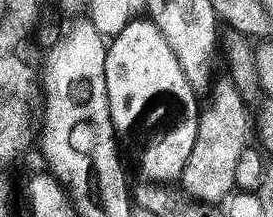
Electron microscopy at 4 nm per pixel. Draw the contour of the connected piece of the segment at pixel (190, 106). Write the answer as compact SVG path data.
M151 18L132 19L120 35L110 40L105 75L110 116L113 117L116 136L122 142L134 139L146 115L151 115L147 119L151 127L173 118L175 111L171 107L179 103L179 124L144 151L143 163L151 171L167 171L172 167L175 173L182 172L199 139L201 102L197 99L199 95L195 87L185 77L185 69L181 69L181 61L177 61L177 53L173 53L169 41L165 41L165 33L161 33Z

